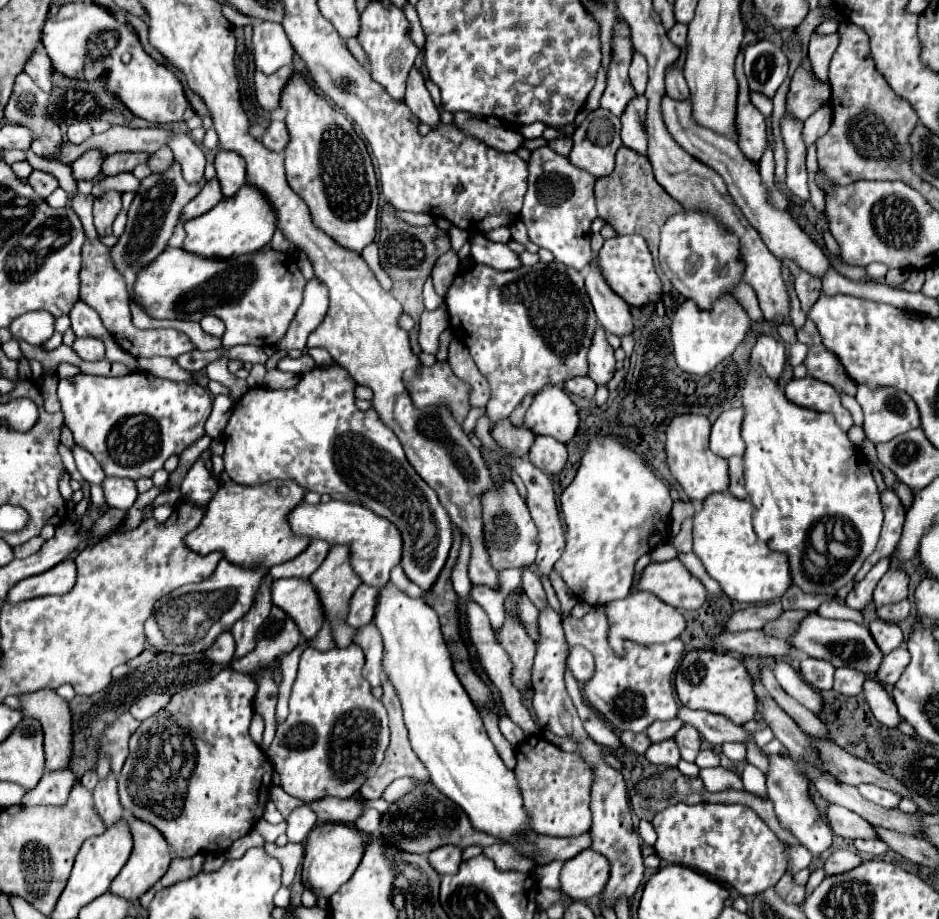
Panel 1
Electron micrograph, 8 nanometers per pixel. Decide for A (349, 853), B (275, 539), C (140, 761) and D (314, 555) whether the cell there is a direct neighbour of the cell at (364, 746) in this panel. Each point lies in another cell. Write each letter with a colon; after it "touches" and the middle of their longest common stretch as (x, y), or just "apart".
A: apart
B: apart
C: touches (270, 760)
D: apart

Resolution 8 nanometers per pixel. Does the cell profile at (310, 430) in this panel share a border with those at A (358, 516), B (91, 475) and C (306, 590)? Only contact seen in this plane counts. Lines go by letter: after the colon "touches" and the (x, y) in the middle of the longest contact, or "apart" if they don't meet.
A: touches (377, 516)
B: apart
C: apart

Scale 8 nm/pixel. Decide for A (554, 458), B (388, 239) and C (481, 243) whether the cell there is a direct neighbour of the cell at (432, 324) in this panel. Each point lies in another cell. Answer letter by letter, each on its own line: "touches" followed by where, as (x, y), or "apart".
A: apart
B: touches (420, 317)
C: apart

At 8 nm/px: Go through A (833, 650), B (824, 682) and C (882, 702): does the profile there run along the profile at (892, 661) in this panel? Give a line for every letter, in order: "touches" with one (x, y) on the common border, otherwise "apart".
A: touches (879, 665)
B: apart
C: touches (880, 682)

